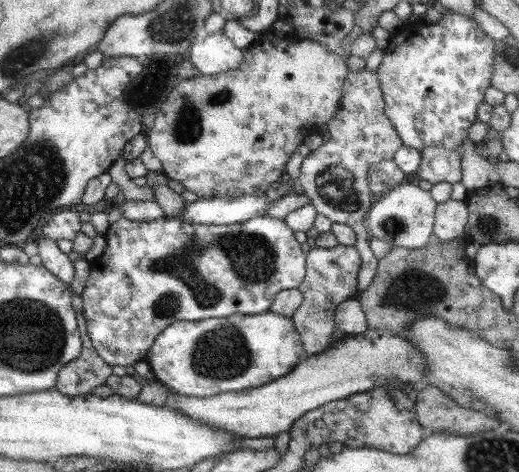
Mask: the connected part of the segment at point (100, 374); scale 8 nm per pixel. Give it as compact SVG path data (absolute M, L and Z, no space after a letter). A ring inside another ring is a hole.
M80 310L76 312L76 322L80 338L85 340L82 352L73 361L62 366L54 386L60 394L66 396L88 395L92 388L104 384L104 380L112 375L111 366L102 361L88 341L85 318Z

